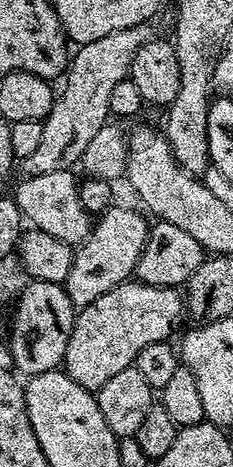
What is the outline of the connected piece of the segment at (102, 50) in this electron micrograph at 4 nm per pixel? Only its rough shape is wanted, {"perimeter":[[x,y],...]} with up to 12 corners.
{"perimeter":[[149,24],[72,53],[25,176],[67,172],[110,119]]}

